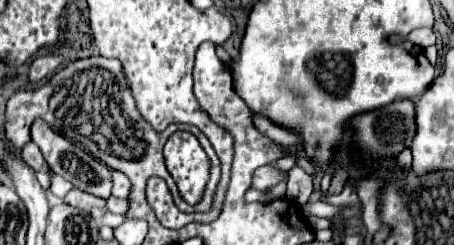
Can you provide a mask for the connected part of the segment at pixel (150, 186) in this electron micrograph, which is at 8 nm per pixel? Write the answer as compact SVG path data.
M160 177L150 178L146 186L146 195L148 195L148 203L154 207L158 221L168 227L168 229L182 229L188 223L212 223L218 219L222 205L214 203L214 209L210 213L194 213L194 215L186 215L182 213L172 195L165 180Z

